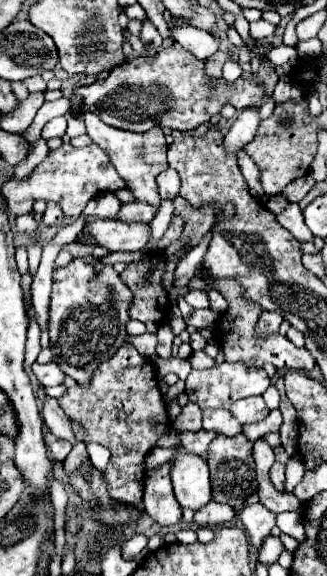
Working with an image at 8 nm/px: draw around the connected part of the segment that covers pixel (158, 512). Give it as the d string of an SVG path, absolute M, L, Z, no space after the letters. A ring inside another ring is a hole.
M172 460L162 464L160 468L156 468L154 472L146 472L146 492L144 492L144 512L156 520L160 526L172 526L182 518L182 508L178 504L178 500L174 498L174 490L172 490L172 480L170 480L170 470L172 470Z

